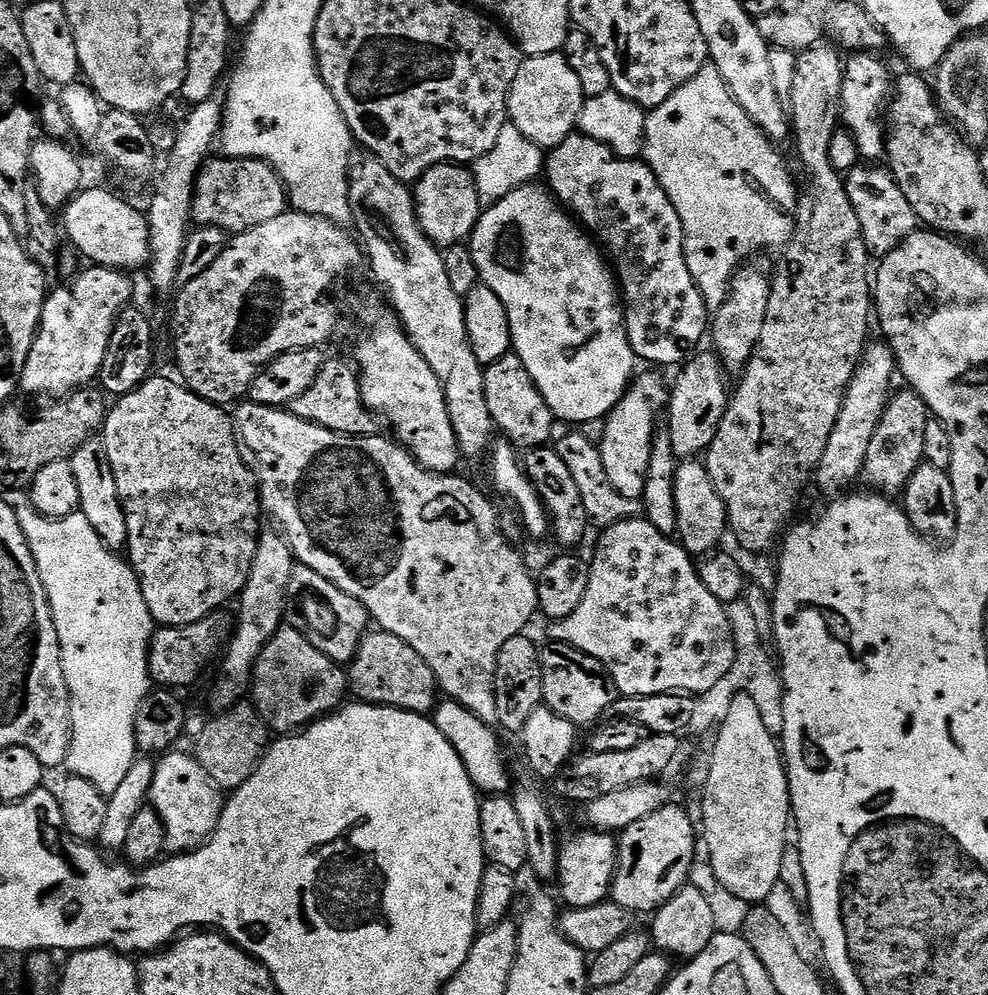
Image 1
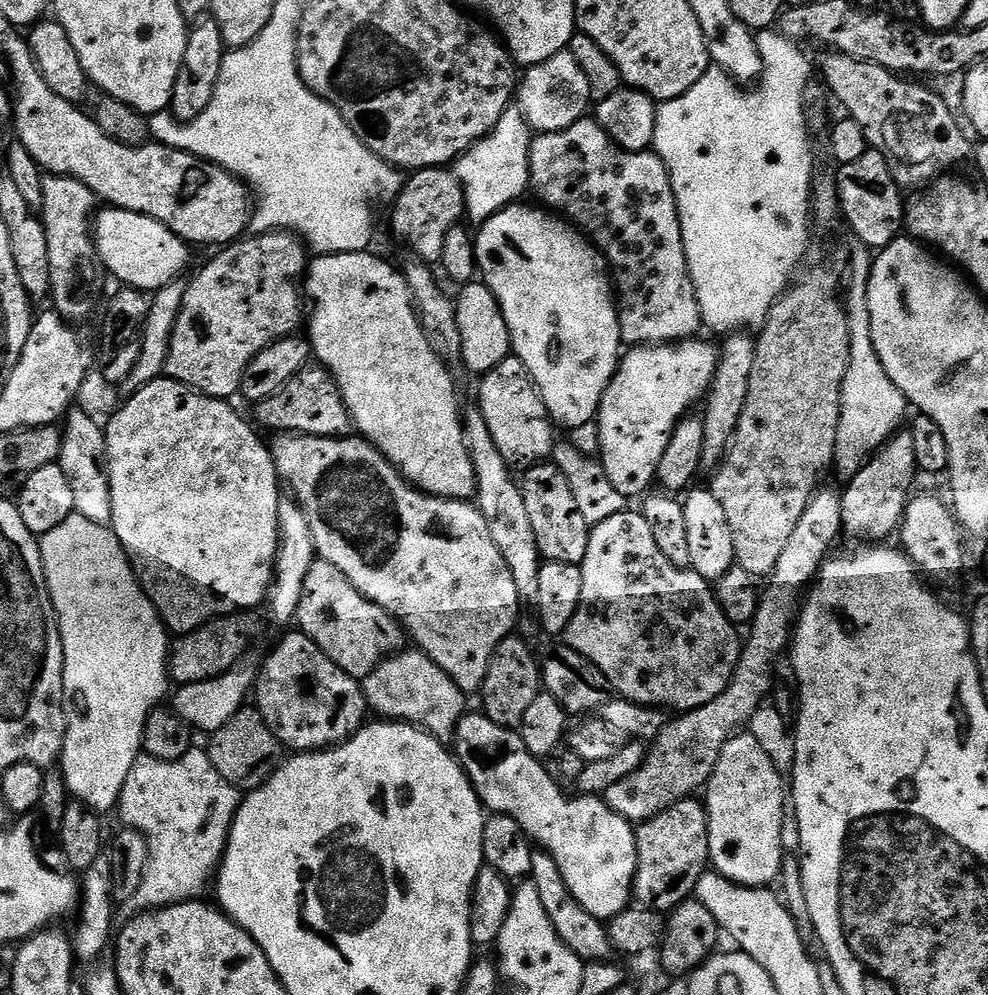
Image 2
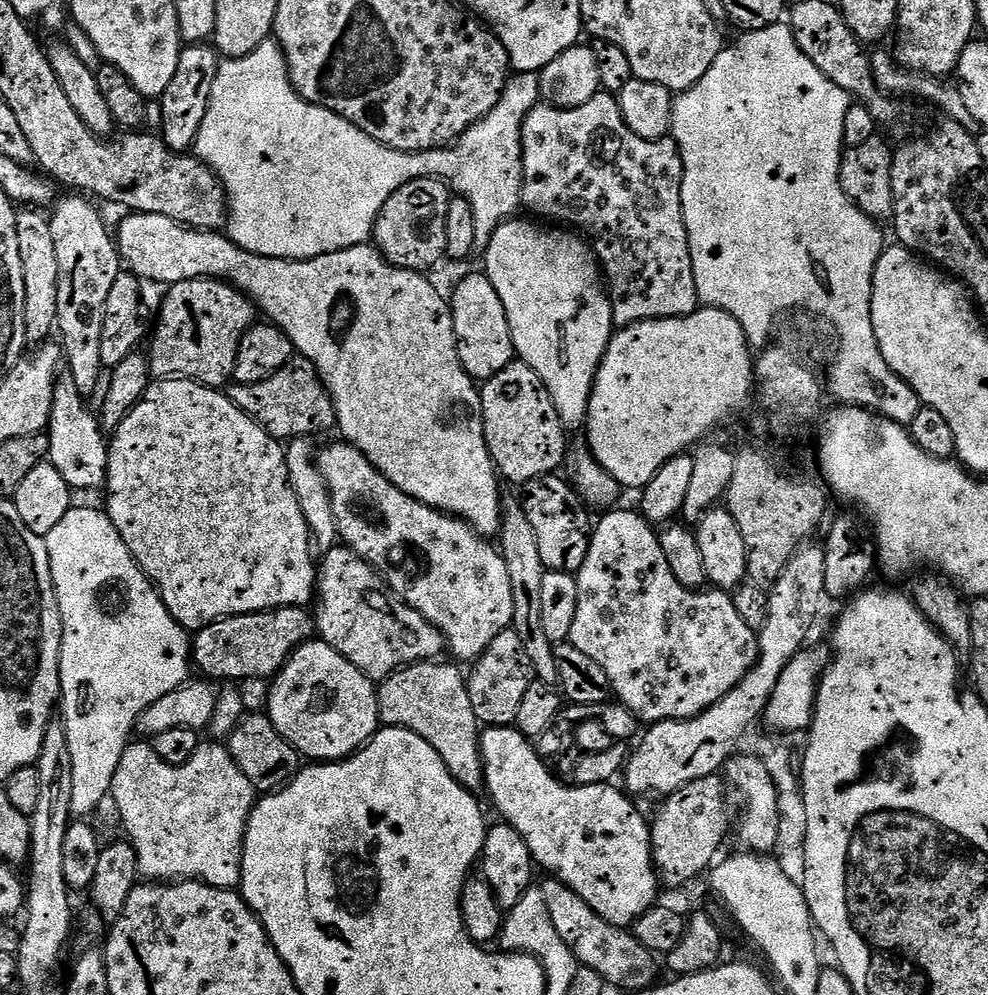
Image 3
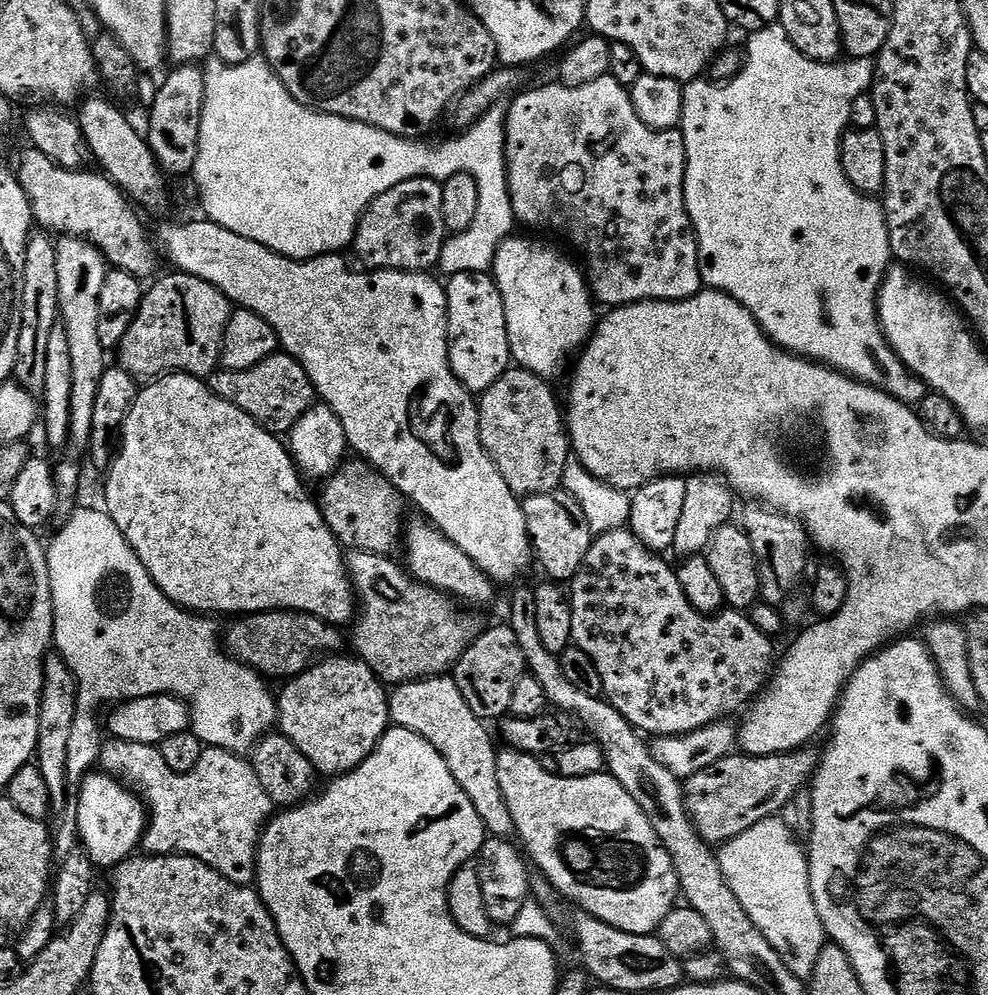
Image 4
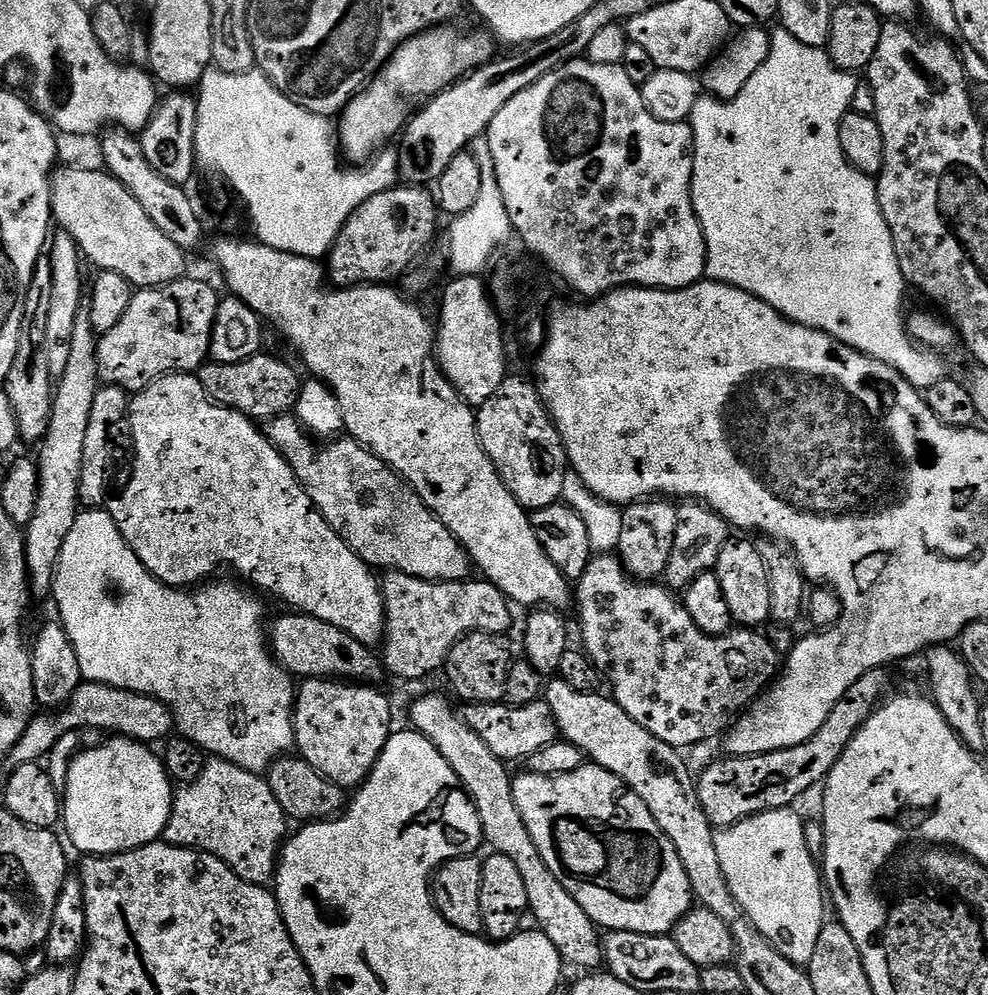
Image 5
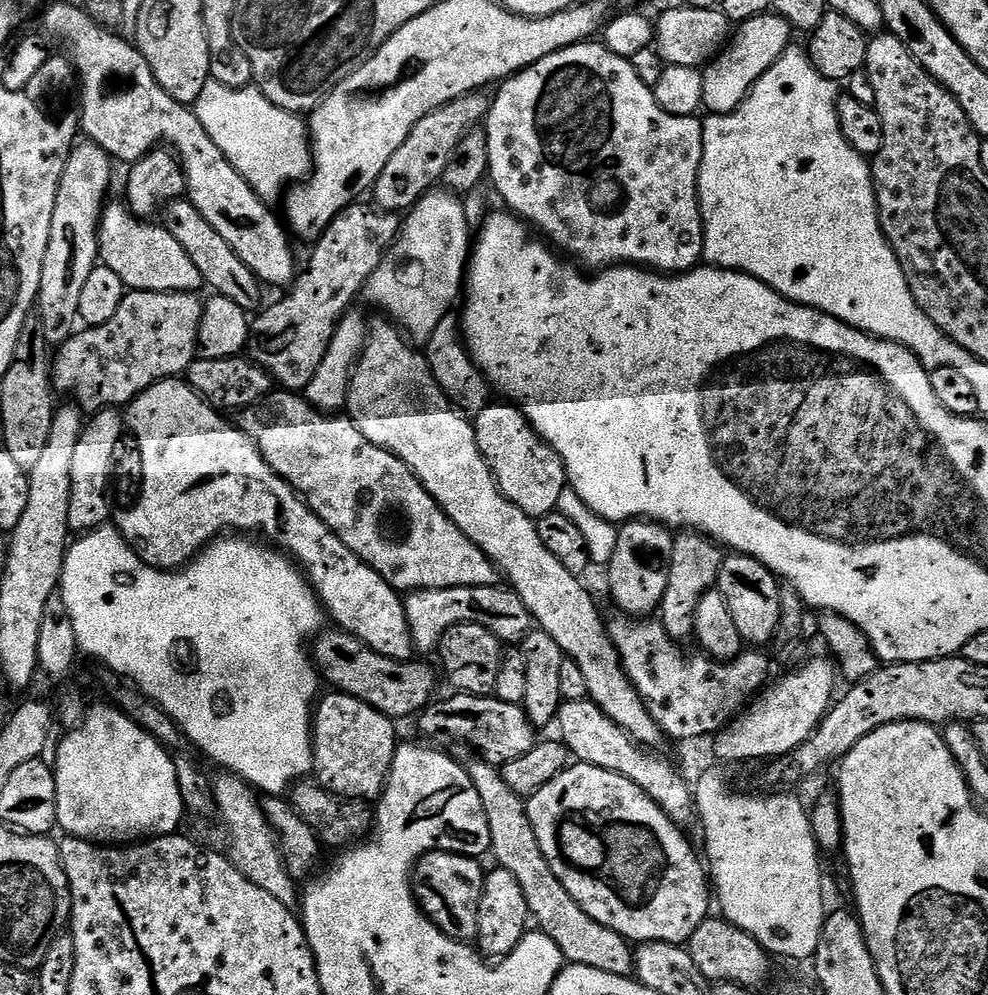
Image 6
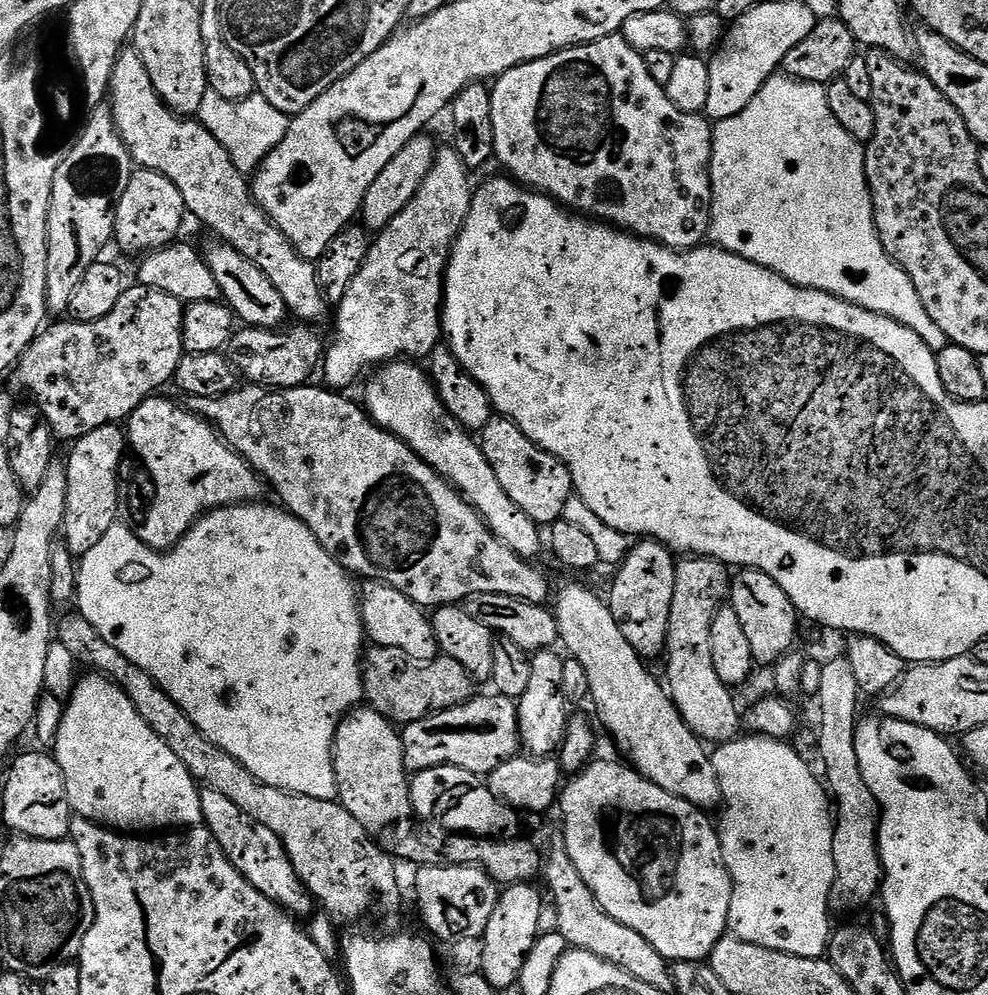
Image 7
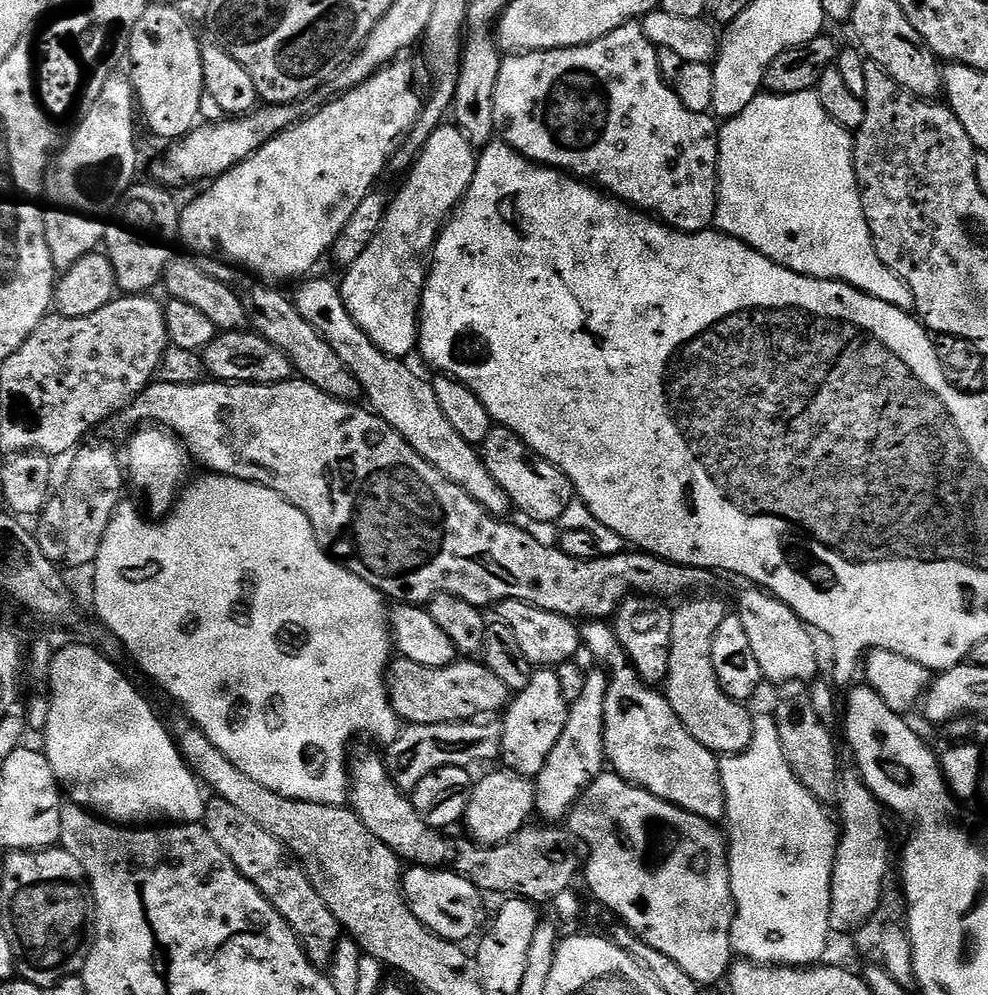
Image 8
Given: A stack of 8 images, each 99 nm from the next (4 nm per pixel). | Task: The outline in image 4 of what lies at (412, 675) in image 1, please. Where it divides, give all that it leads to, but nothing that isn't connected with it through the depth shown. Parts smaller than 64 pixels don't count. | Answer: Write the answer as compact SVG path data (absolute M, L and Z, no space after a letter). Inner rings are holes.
M451 675L395 685L388 698L388 715L395 727L426 738L426 742L442 754L442 762L446 762L450 774L454 774L454 782L462 786L466 798L470 798L474 810L478 810L478 818L482 818L488 836L516 836L510 806L506 806L506 798L502 798L502 786L498 786L498 747L488 733L489 725L470 710Z

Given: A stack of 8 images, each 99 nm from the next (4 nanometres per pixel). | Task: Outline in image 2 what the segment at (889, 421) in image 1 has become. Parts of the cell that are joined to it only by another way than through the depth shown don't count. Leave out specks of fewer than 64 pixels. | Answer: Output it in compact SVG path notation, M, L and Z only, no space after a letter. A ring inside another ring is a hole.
M901 430L893 434L886 443L877 448L867 464L855 469L848 489L843 489L842 502L843 531L848 532L856 542L884 542L888 535L899 529L900 521L909 500L914 495L912 483L918 477L914 456L914 438L911 431Z

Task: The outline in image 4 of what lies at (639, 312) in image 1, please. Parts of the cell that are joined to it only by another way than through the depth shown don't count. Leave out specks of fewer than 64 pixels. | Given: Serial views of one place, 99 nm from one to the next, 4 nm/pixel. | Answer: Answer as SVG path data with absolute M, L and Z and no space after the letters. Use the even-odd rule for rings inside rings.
M611 74L598 78L594 82L586 82L582 86L574 86L571 88L563 82L555 82L556 84L544 84L541 88L532 88L529 92L521 91L513 104L508 109L508 121L506 122L506 158L508 159L508 185L510 186L510 198L512 199L512 209L516 215L517 221L521 225L525 224L528 228L537 228L540 232L553 232L556 236L561 236L568 244L576 247L578 255L584 259L582 263L583 271L586 273L587 279L590 281L592 294L597 305L603 306L605 309L625 308L628 304L638 304L647 300L689 300L691 296L696 296L702 290L702 281L700 279L700 247L696 241L696 231L692 229L692 219L686 210L686 202L684 201L684 175L686 174L686 142L683 134L678 130L671 132L655 132L650 126L646 126L646 122L642 122L638 118L638 114L634 110L634 102L630 95L629 89L624 88L616 81Z

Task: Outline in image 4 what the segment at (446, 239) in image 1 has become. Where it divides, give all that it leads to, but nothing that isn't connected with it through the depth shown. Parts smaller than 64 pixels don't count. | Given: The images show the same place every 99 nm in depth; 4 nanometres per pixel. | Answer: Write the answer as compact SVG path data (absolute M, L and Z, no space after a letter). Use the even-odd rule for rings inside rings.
M419 176L398 182L398 186L374 198L356 228L354 249L361 260L359 263L365 269L385 272L428 272L435 269L446 252L444 239L450 236L442 218L443 189L441 181Z

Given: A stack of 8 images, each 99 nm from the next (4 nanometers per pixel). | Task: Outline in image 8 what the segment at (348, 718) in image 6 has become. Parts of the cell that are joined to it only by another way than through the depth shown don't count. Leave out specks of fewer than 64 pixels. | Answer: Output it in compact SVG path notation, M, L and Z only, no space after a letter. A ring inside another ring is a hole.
M375 747L355 749L350 760L350 807L361 822L401 861L416 866L435 865L438 855L438 835L428 829L421 809L413 804L403 790L393 782L384 765L384 757ZM373 748L373 749L372 749ZM421 816L421 817L420 817ZM412 860L412 861L408 861Z

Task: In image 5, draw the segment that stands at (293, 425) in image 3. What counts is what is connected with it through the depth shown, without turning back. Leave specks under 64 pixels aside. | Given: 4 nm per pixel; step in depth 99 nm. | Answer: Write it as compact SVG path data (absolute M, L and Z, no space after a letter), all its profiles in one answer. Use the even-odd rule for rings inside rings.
M267 354L251 356L233 364L206 362L198 369L198 379L212 403L233 408L256 422L271 422L275 416L289 415L296 407L302 383L302 376L286 361Z

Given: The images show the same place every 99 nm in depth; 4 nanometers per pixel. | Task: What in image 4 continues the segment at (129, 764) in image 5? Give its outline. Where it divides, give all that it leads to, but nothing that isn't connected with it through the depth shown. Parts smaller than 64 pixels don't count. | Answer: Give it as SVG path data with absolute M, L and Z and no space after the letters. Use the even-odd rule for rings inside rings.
M100 770L84 777L78 785L80 797L76 800L76 832L80 835L82 850L100 870L111 870L129 859L141 847L149 815L145 803L119 779Z

